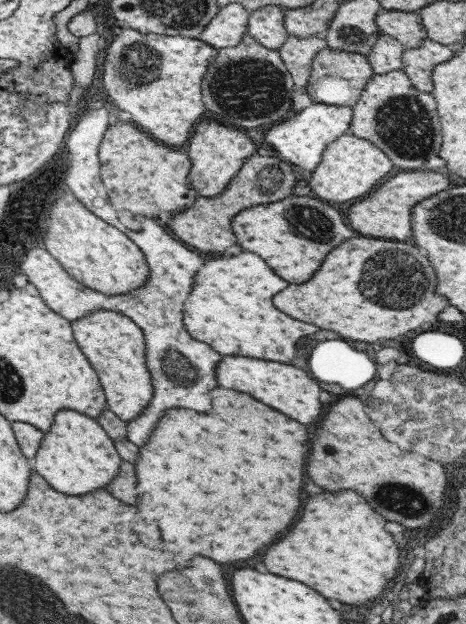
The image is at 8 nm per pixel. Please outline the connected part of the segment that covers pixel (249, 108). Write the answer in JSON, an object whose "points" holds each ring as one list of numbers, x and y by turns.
{"points":[[247,32,243,34,244,40,240,40,235,47,218,49,217,55,211,58,206,74,201,80,201,91,205,108,210,116,218,116,218,122,232,120,238,122,238,126,244,128,256,128,283,121,292,112,292,91,296,87,293,76,288,72,286,65,277,50,265,47,258,43]]}

